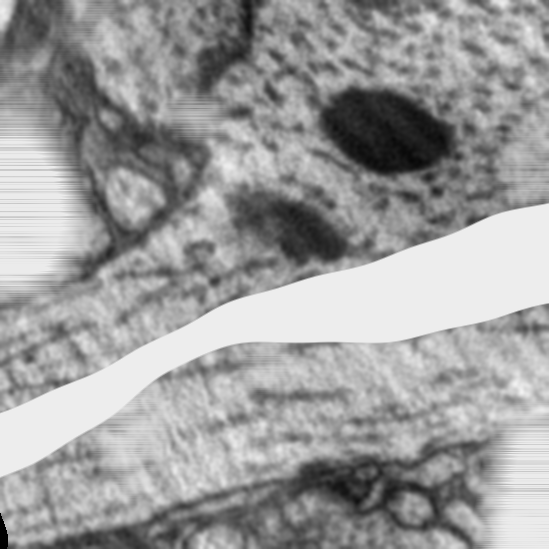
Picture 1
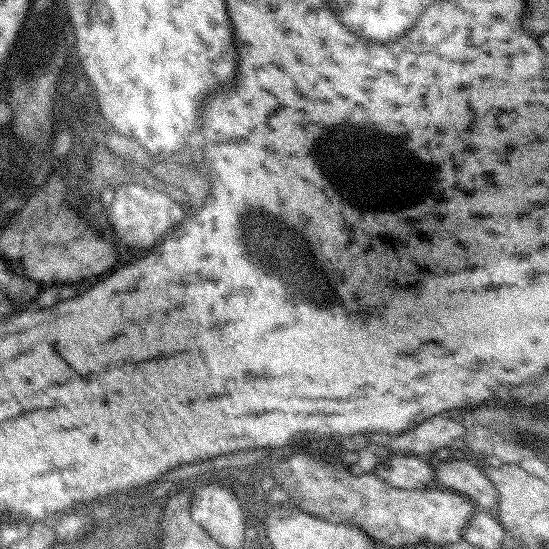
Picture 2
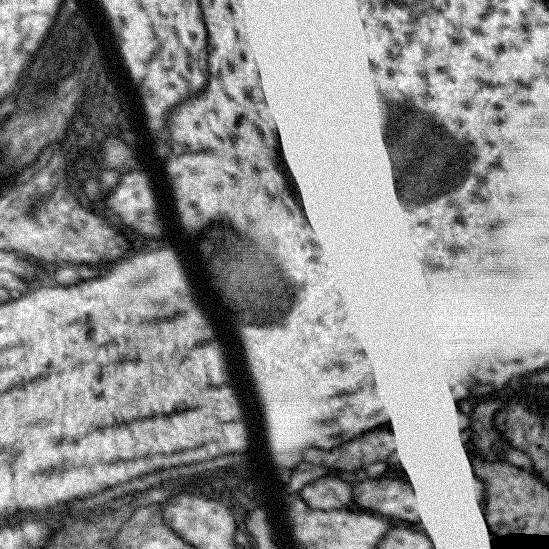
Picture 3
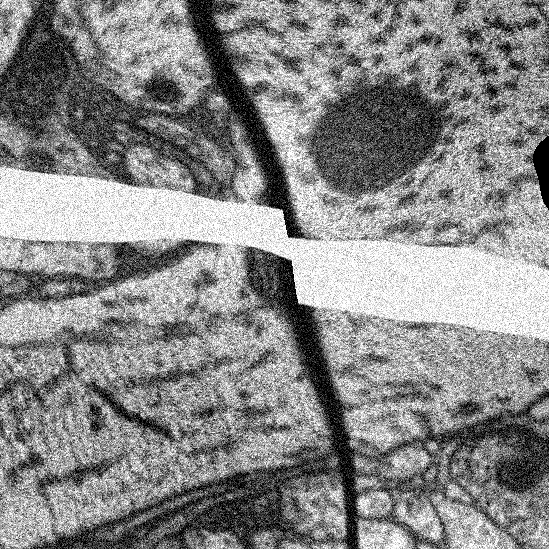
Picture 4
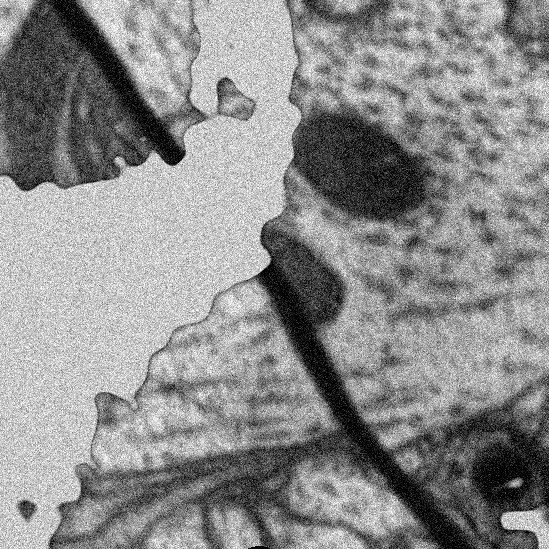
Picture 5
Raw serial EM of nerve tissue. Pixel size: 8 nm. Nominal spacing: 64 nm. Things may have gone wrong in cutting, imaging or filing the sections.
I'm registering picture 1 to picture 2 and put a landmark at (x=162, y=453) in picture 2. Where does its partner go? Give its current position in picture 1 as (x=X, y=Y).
(x=159, y=494)

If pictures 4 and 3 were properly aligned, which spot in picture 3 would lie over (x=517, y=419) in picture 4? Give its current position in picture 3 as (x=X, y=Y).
(x=544, y=370)

